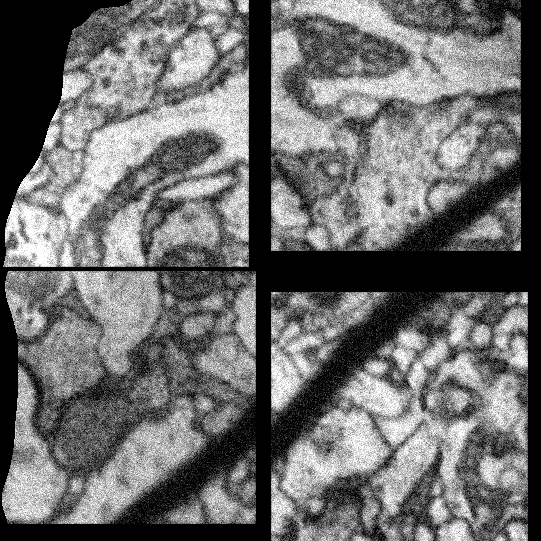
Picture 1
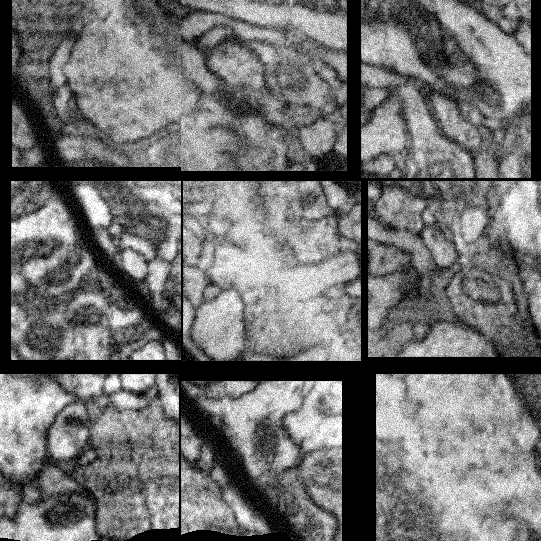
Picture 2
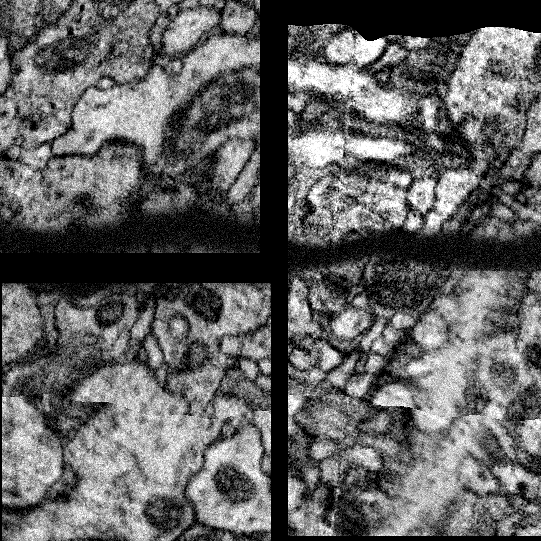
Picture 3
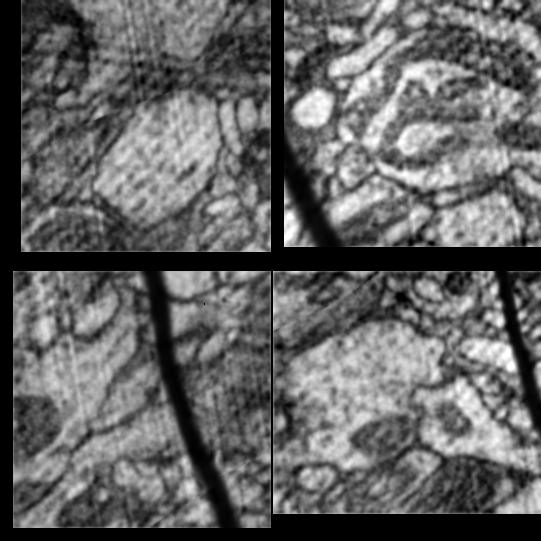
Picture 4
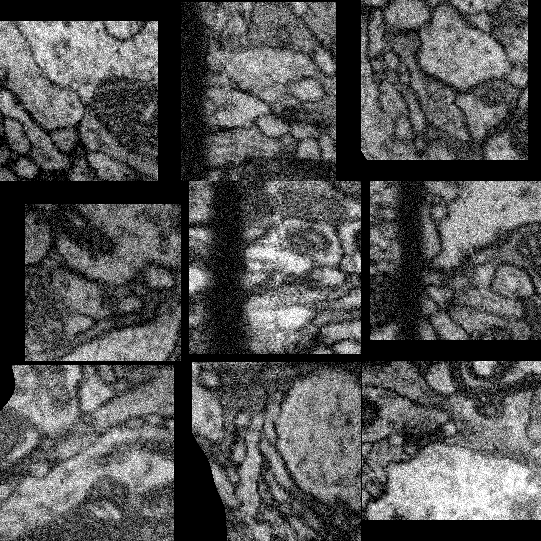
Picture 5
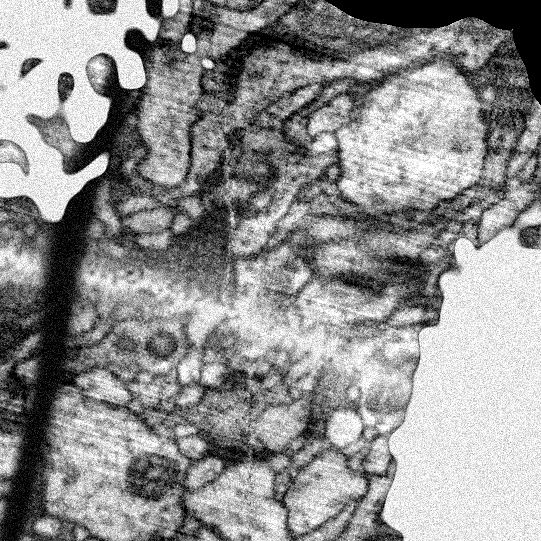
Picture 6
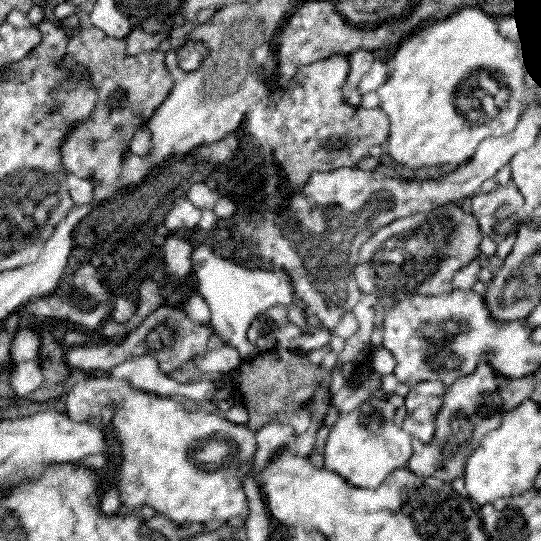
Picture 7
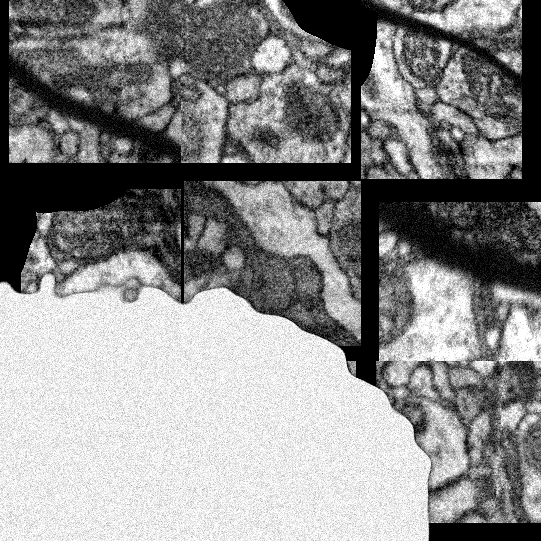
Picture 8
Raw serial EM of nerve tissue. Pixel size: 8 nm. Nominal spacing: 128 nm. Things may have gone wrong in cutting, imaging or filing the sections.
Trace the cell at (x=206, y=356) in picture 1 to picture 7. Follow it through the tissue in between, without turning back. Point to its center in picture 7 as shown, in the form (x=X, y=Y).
(x=265, y=328)

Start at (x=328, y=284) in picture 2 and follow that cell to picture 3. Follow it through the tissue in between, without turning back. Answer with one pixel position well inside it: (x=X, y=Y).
(x=329, y=358)

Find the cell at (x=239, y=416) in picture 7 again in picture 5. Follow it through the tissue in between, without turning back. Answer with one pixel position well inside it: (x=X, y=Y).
(x=353, y=349)

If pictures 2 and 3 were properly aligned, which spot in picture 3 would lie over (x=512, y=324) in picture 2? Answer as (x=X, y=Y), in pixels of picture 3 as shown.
(x=63, y=353)

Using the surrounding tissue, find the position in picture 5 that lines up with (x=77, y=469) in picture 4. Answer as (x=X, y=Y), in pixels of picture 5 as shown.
(x=77, y=152)

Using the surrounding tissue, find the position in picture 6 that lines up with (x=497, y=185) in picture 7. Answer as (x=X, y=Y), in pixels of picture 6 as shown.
(x=467, y=228)

